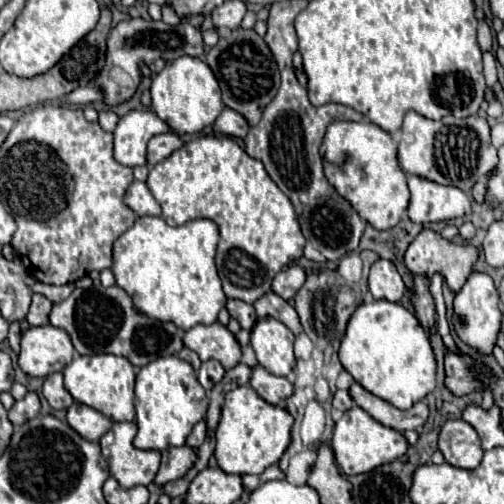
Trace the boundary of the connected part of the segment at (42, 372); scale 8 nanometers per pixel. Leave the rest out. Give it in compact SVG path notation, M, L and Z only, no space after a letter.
M51 324L29 328L21 334L19 368L33 378L61 372L73 358L73 344L65 330Z

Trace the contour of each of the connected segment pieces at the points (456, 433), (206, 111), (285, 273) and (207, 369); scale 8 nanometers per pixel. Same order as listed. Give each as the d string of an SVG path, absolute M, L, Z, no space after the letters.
M465 420L445 422L439 434L439 450L451 466L465 470L477 468L483 458L481 440Z
M181 56L173 62L167 62L167 66L153 76L151 82L151 98L153 98L153 110L155 114L169 124L169 128L177 134L197 134L205 126L213 124L225 104L221 102L221 90L219 84L211 72L211 68L191 56Z
M289 266L287 270L281 270L275 278L273 278L273 286L271 290L281 296L283 300L291 300L295 296L295 292L301 288L301 284L305 282L305 270L299 266Z
M207 360L207 362L203 362L201 368L199 368L199 372L197 372L199 384L201 384L207 392L211 392L211 388L213 388L215 384L219 384L223 376L225 376L225 368L221 366L219 360Z

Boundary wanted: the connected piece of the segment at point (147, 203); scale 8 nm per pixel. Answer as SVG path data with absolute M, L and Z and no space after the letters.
M133 182L125 192L125 204L137 214L137 216L161 216L161 206L153 198L151 190L145 182Z

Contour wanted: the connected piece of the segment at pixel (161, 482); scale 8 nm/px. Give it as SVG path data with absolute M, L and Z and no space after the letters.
M179 446L179 448L169 448L163 450L163 460L161 460L161 468L155 476L155 484L161 488L171 480L181 478L195 462L195 452L189 446Z

